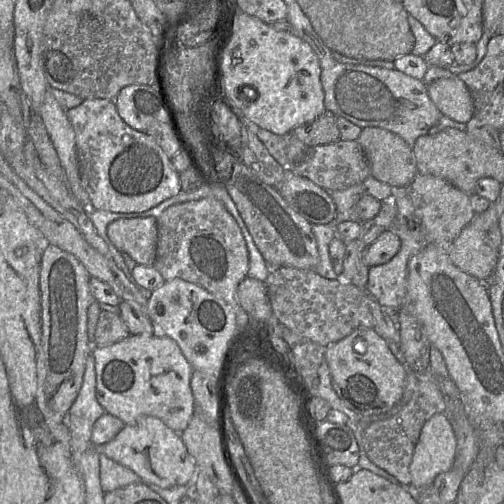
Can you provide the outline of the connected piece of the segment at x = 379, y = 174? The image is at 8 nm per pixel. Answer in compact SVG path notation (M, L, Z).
M366 127L356 140L370 166L371 176L393 188L407 187L418 174L413 149L400 136L380 127Z

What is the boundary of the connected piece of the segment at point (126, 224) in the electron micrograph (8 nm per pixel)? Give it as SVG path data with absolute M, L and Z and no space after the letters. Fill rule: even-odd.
M137 217L117 219L108 225L107 236L121 253L128 254L137 264L154 266L158 236L157 218Z

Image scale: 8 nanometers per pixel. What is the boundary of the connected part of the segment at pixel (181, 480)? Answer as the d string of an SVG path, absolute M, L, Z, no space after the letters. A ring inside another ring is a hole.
M143 416L136 423L125 425L110 443L99 449L112 460L135 472L143 483L162 488L188 485L193 482L198 470L181 435L154 416Z

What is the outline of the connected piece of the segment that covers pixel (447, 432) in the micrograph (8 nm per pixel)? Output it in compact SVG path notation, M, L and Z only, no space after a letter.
M436 413L426 421L415 446L410 464L411 484L417 488L432 485L441 473L454 465L457 439L448 417Z

